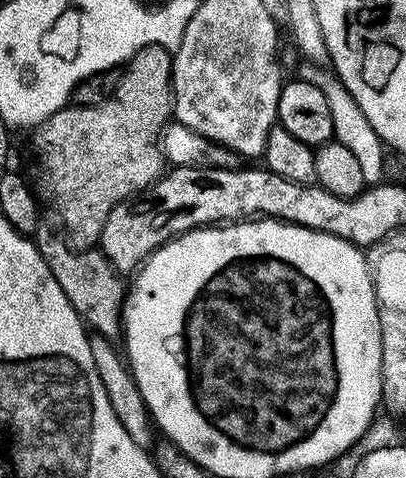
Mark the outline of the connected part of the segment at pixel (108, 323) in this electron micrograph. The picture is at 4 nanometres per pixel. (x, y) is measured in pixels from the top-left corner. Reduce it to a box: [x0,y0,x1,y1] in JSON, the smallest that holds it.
[41,246,123,338]

